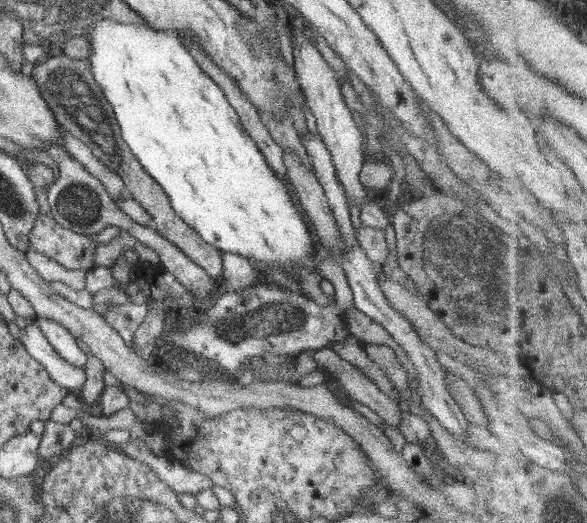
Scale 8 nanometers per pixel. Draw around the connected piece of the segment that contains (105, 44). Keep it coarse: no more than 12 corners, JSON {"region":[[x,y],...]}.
{"region":[[94,22],[120,135],[209,245],[316,254],[179,33]]}

